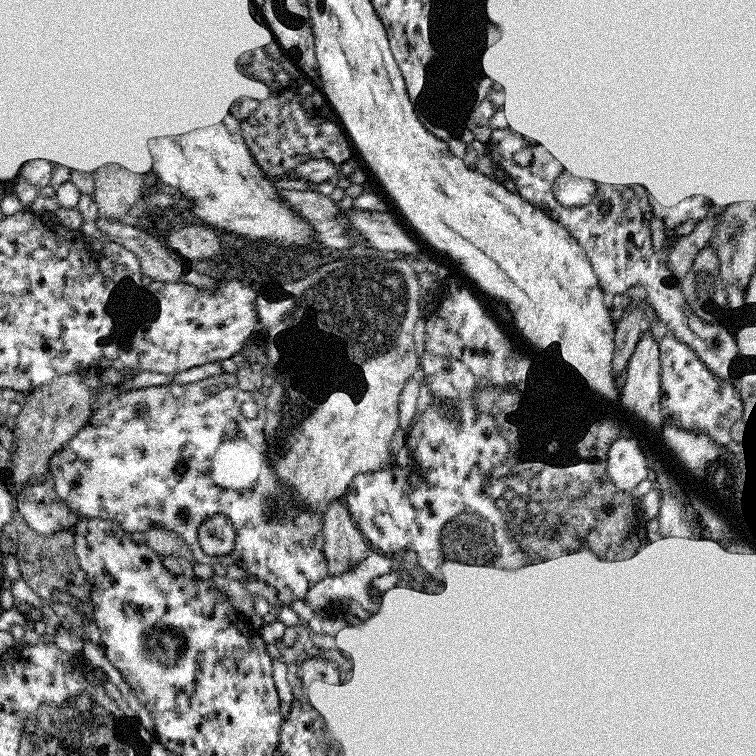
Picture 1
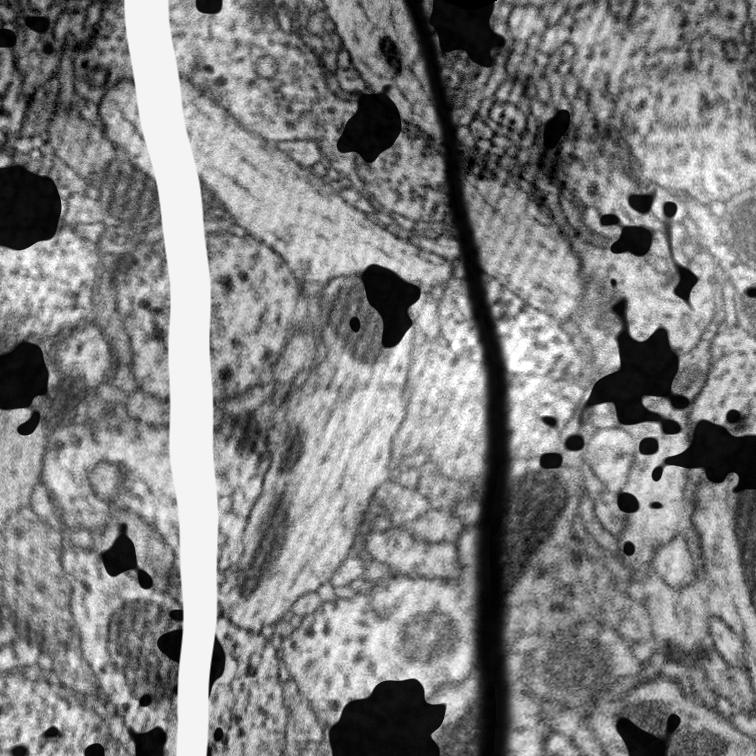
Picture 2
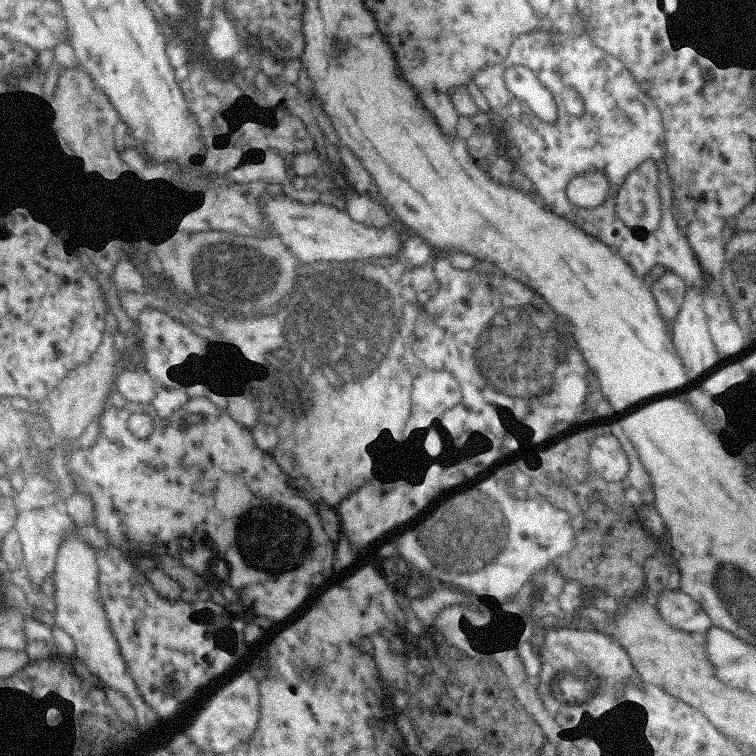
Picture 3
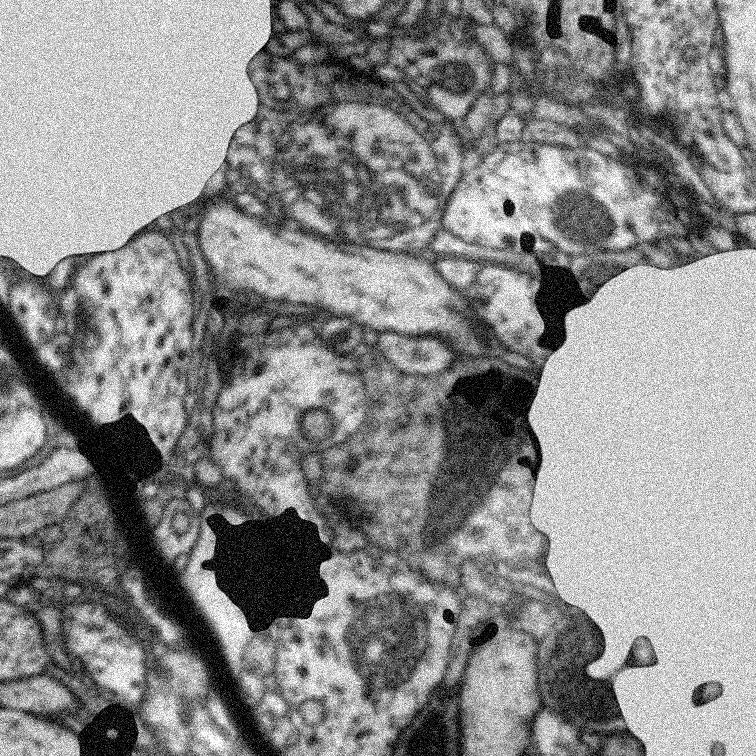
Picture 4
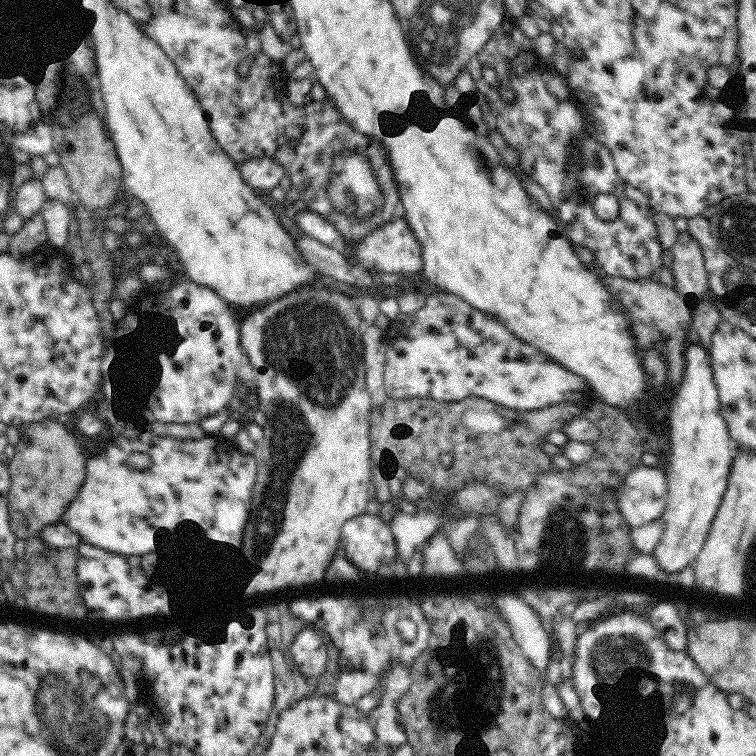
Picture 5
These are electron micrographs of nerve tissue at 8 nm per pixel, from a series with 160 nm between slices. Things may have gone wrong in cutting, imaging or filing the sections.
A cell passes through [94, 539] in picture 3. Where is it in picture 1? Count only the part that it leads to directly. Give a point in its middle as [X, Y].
[44, 510]

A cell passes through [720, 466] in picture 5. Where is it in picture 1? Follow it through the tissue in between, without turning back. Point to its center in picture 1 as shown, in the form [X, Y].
[641, 395]

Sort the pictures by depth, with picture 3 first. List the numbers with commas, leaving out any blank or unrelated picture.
3, 1, 5, 2, 4

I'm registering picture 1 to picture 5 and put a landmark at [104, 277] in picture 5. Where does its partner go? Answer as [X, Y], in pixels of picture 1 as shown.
[122, 250]

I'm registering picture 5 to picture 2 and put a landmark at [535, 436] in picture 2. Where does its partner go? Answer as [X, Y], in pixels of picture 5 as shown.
[560, 472]

